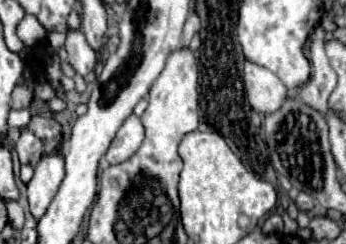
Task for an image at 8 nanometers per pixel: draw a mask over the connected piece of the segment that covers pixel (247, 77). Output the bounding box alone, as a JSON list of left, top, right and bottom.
[243,59,287,113]

